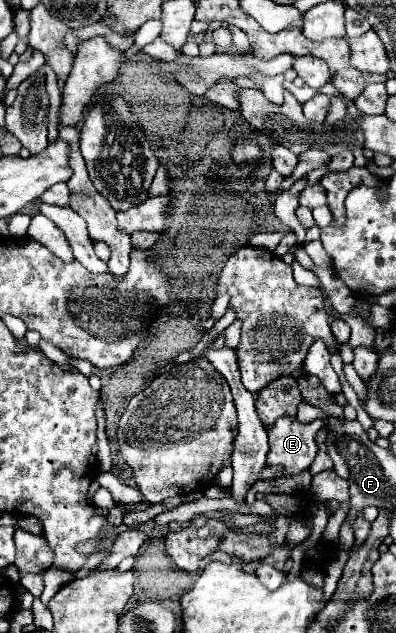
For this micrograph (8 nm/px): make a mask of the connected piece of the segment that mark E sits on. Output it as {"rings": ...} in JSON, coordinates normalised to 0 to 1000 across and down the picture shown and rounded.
{"rings":[[[730,654],[705,657],[694,664],[694,670],[674,673],[674,686],[679,686],[679,698],[684,698],[684,711],[674,717],[674,736],[710,736],[715,752],[745,752],[745,749],[770,746],[806,714],[795,689],[811,679],[811,673],[816,673],[811,664],[795,664],[785,670],[760,670],[750,660],[740,660]]]}

